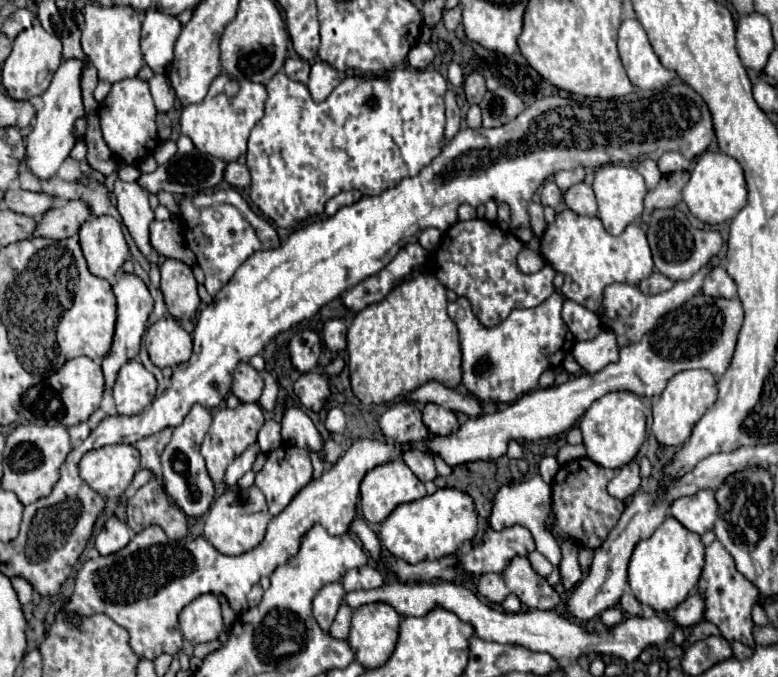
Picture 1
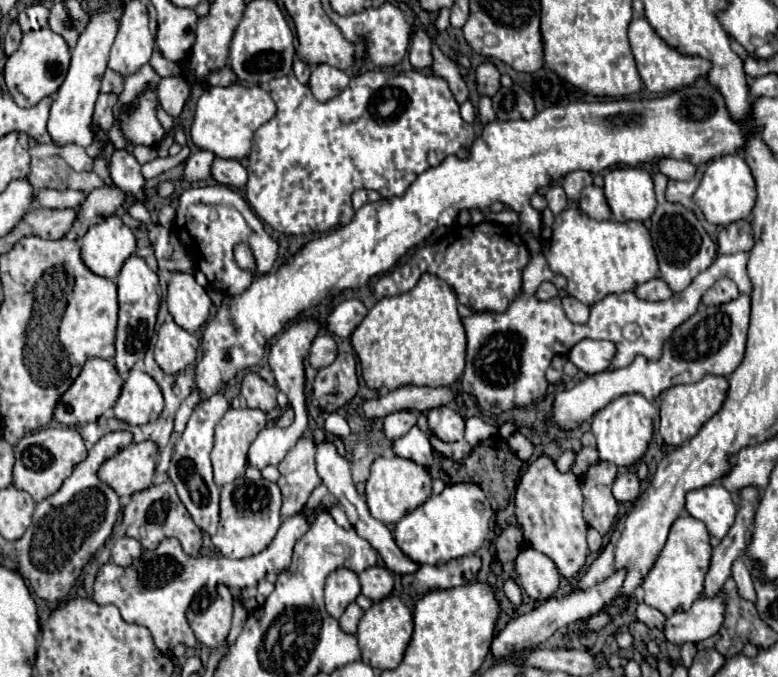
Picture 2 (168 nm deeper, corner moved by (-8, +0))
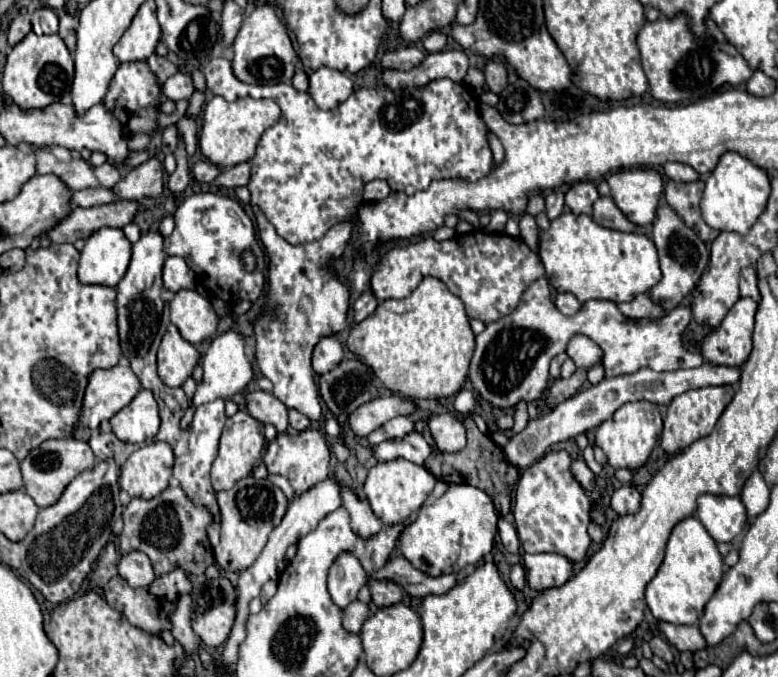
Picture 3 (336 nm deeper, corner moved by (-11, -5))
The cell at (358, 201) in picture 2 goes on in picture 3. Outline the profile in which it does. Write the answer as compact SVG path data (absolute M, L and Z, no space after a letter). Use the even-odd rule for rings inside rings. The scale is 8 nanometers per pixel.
M371 180L367 186L365 186L365 194L363 194L363 200L365 202L375 202L375 200L383 200L387 194L389 194L389 184L385 180Z

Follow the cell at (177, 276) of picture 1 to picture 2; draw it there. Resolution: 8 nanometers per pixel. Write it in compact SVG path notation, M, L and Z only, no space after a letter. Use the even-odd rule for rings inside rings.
M172 273L168 283L166 304L174 321L186 331L200 329L210 315L210 297L192 273Z

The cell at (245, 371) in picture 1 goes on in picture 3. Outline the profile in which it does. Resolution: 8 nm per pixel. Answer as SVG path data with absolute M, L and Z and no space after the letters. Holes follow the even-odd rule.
M259 388L251 390L247 394L247 410L249 414L263 422L263 424L273 424L277 432L285 432L289 422L287 422L287 406L279 402L273 394L263 392Z

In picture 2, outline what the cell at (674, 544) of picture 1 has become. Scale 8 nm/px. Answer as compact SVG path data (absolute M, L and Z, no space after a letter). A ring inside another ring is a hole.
M690 515L678 517L670 527L670 535L664 549L660 551L658 559L654 561L652 569L642 581L644 603L660 609L666 617L670 617L676 611L690 609L704 589L704 577L710 565L710 553L712 545L706 525Z

